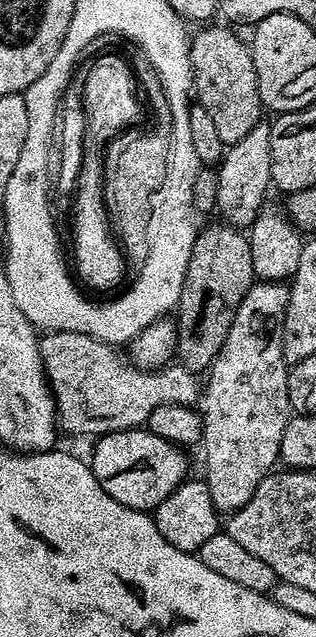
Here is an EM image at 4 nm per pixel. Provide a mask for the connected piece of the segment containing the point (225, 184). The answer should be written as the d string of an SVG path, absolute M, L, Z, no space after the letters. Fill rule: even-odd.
M260 123L251 127L239 143L228 146L224 157L216 166L219 179L219 195L217 196L218 214L222 213L224 220L230 225L248 227L261 213L261 208L267 203L265 197L271 190L271 131L269 125Z

